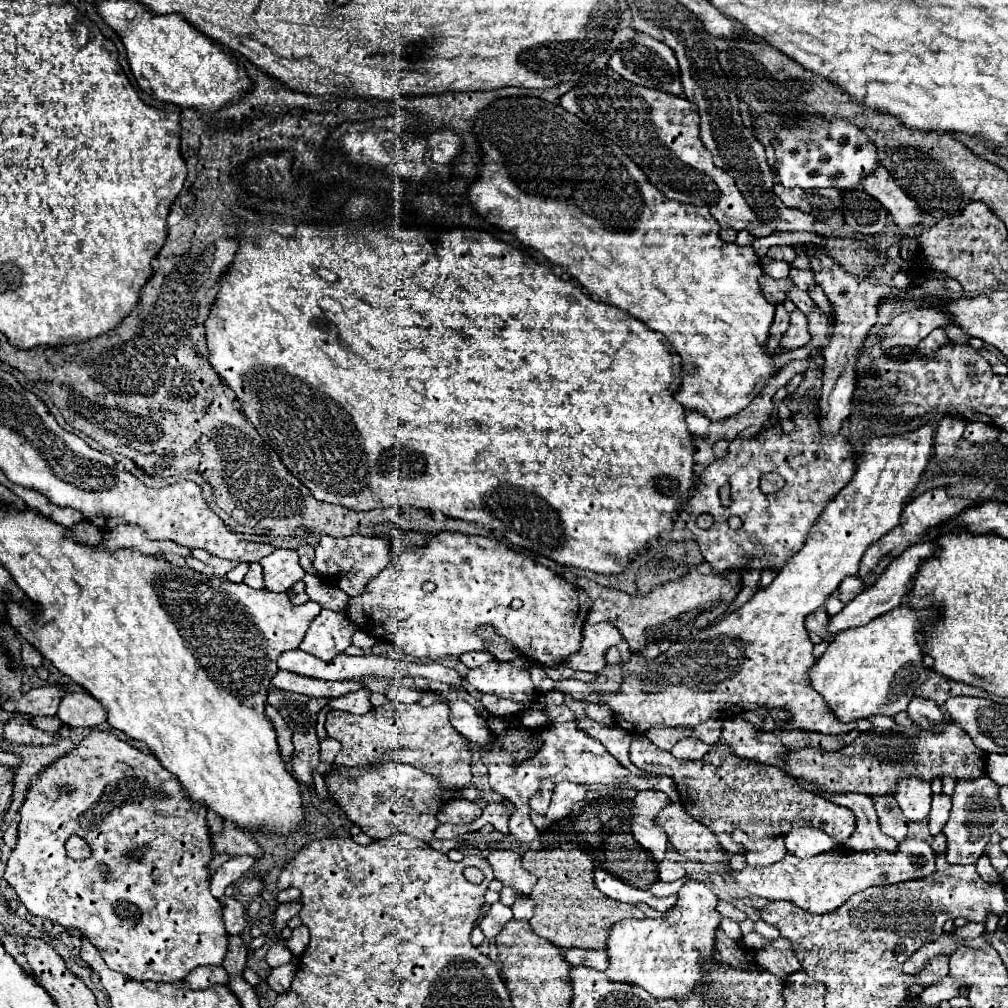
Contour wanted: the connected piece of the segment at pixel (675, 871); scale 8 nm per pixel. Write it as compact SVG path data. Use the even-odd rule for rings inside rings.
M662 861L662 865L658 865L658 879L664 881L664 883L672 883L672 881L678 881L686 875L684 867L680 863L672 863L672 861Z

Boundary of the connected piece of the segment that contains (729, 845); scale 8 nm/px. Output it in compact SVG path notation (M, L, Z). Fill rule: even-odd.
M634 735L630 743L630 761L640 769L672 777L680 793L680 803L700 823L710 825L710 829L720 837L722 849L730 855L744 853L744 847L732 841L734 829L742 829L752 839L766 839L786 835L794 827L810 825L826 831L842 843L856 827L856 817L848 807L836 805L802 789L798 779L778 767L738 757L730 745L720 741L714 743L712 751L708 751L702 759L680 761L672 757L670 751L662 751L650 743L646 735Z

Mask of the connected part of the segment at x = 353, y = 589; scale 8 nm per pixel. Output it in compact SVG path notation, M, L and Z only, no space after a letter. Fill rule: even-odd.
M322 535L316 545L314 555L314 569L320 579L326 583L342 589L346 595L354 597L362 593L366 581L380 573L392 559L392 541L390 537L364 537L364 535L350 535L350 537L330 537Z

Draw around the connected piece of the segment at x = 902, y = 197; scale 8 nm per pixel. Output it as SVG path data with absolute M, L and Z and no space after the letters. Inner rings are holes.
M878 165L872 173L864 175L860 185L866 193L876 197L890 211L896 225L908 227L908 225L922 223L918 205L894 183L892 175L882 165Z

